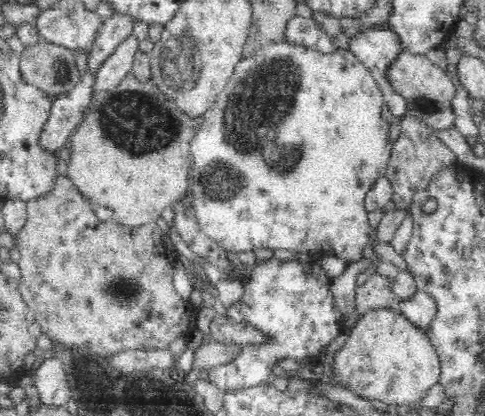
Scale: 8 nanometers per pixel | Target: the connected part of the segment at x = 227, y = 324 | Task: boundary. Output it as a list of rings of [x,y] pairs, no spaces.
[[[227,314],[216,316],[210,323],[211,339],[240,346],[262,346],[268,343],[266,332],[260,332],[252,325],[233,322]]]

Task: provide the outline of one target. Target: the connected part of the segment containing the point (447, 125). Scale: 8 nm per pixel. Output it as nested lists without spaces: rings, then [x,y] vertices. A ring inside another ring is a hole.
[[[404,50],[390,64],[387,73],[394,90],[405,98],[408,113],[418,117],[435,131],[456,128],[454,110],[450,109],[450,102],[454,100],[457,89],[448,71],[442,70],[442,64],[432,63],[424,54]]]

